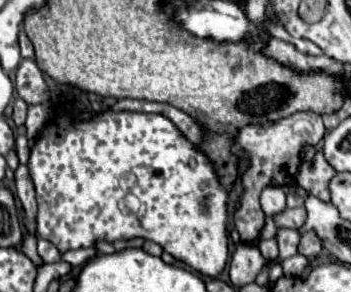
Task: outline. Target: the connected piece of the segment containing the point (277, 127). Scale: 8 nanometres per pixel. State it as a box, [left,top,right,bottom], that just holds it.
[233,113,325,243]

